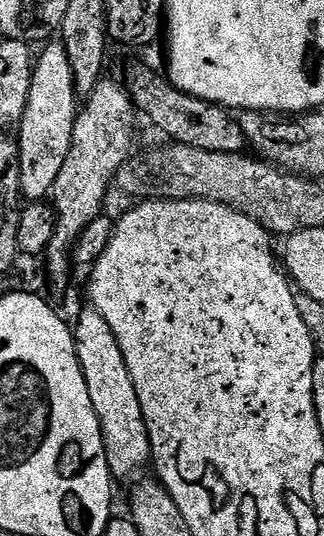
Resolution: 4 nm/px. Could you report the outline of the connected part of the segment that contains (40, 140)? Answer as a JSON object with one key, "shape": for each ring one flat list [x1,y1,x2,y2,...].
{"shape":[[48,42,43,45,44,53,35,57,32,66,32,85,26,102,24,117,18,125,18,143,20,145,20,194,25,201,40,202,51,193,54,178,62,171,62,162,70,154,70,142,74,134,74,122,78,115,78,97,74,86,74,70,70,70,70,58,63,43]]}

